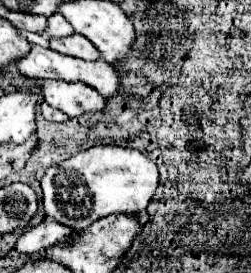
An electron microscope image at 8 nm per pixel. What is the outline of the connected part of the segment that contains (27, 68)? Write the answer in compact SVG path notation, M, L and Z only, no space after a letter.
M32 45L28 57L24 57L24 61L18 61L16 65L26 77L32 77L32 79L58 79L58 81L68 81L68 83L76 83L76 81L86 83L86 85L94 87L104 99L114 97L120 89L120 77L116 73L116 69L102 59L90 63L90 61L80 61L76 57L64 57L62 53L56 53L52 49Z

